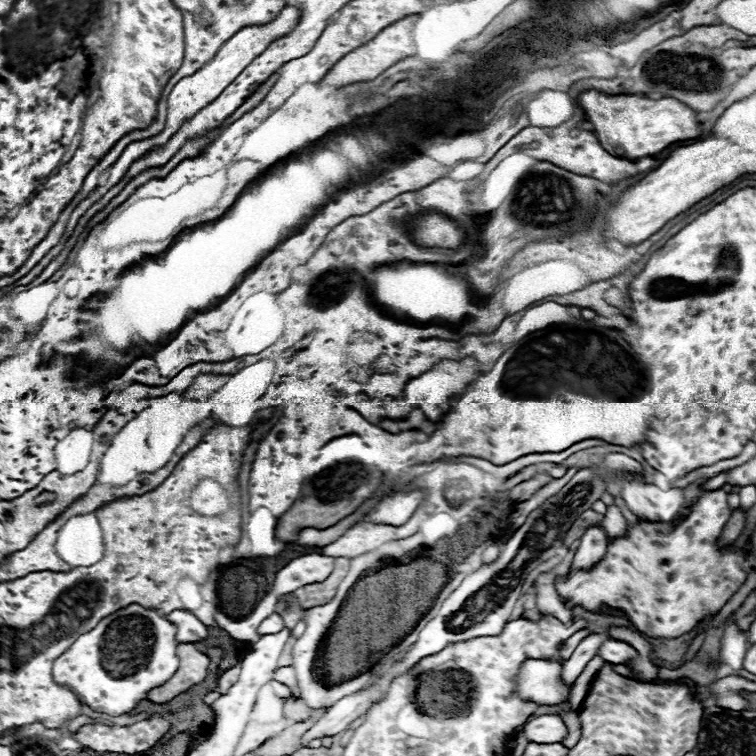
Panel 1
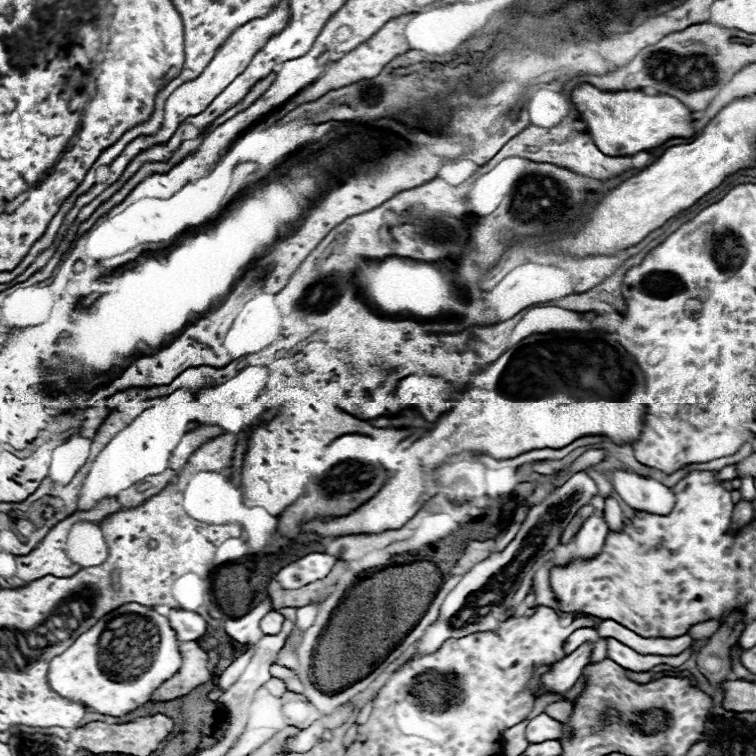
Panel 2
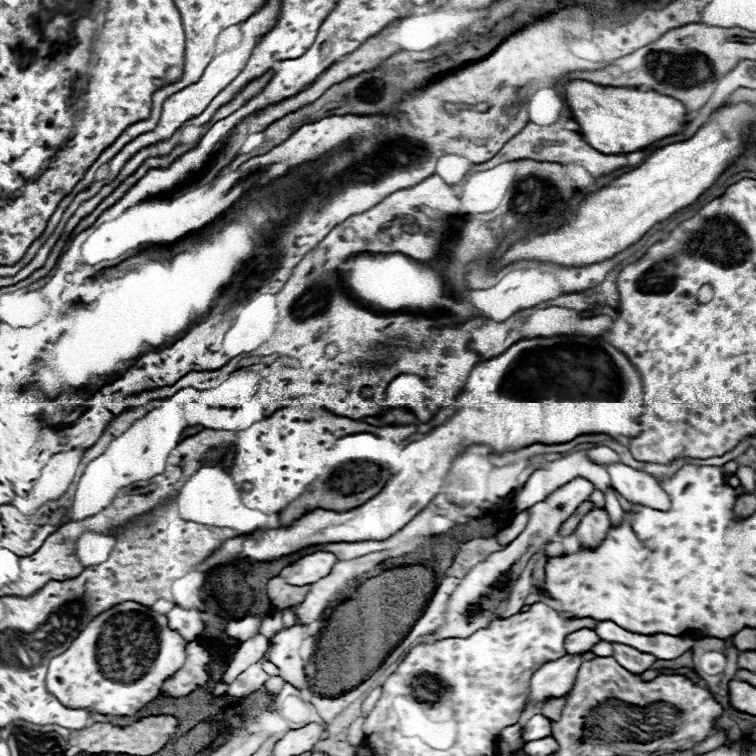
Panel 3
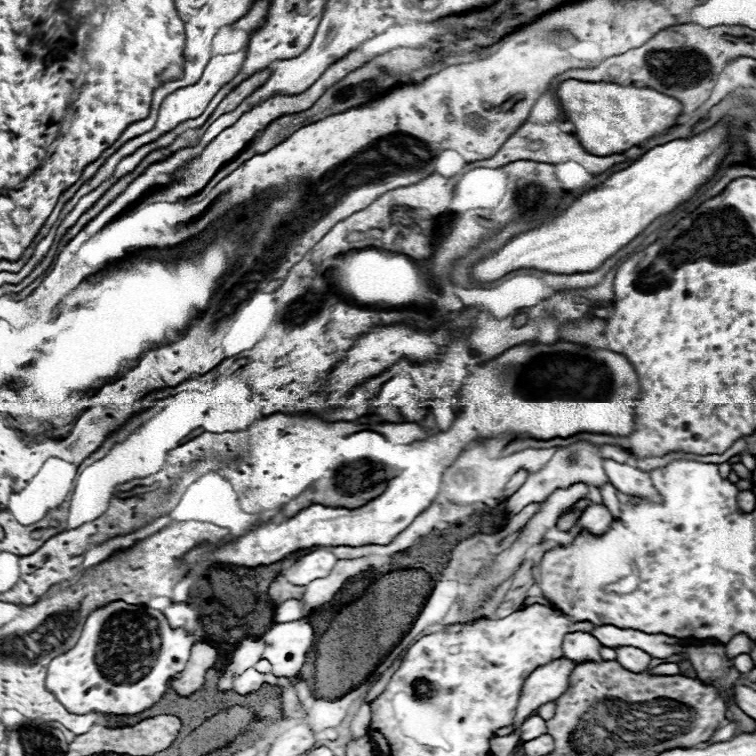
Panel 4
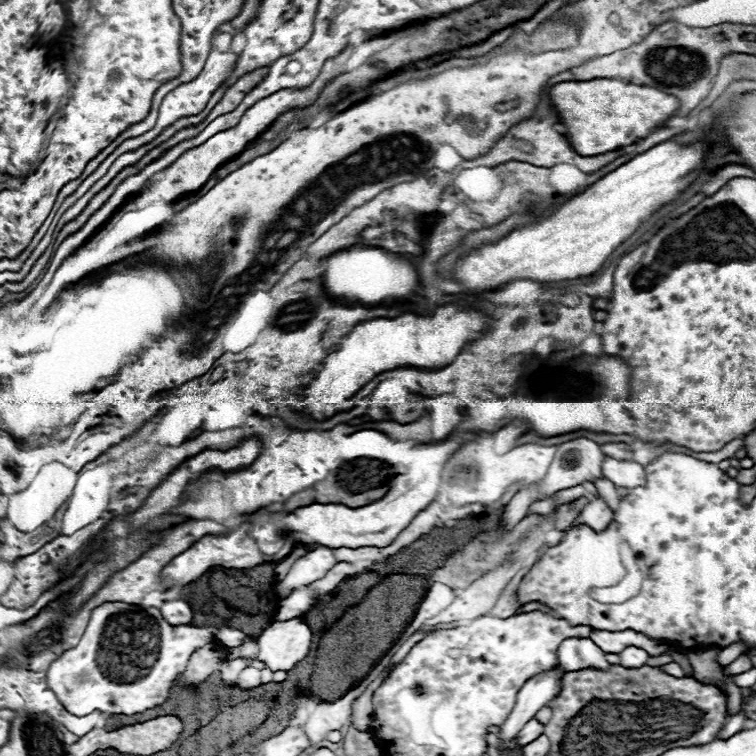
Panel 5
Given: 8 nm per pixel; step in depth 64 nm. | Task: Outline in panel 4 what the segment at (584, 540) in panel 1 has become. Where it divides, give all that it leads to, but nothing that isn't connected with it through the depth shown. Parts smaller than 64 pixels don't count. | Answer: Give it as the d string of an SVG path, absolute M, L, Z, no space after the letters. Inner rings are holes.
M590 504L576 522L576 528L586 528L592 534L604 534L612 522L614 518L604 504Z

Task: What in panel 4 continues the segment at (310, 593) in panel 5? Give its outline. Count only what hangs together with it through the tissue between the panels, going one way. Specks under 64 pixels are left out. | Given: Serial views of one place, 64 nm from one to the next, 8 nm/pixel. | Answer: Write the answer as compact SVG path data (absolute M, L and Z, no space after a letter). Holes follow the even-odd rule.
M304 598L296 600L286 600L276 608L276 622L288 622L288 620L300 620L302 618L302 608L304 608Z

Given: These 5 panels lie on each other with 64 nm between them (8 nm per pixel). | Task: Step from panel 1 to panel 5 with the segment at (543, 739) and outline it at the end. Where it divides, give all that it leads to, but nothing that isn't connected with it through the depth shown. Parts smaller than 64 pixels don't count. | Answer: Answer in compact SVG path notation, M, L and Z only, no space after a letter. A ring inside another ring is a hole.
M534 718L534 720L530 720L520 732L518 732L518 736L516 736L516 746L524 746L524 744L530 744L532 740L536 740L536 736L540 736L542 734L542 730L544 730L544 726Z

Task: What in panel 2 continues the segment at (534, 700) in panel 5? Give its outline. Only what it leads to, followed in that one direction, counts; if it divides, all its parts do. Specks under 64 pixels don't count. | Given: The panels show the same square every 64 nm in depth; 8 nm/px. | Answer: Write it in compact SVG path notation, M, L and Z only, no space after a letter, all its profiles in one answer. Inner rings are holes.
M582 644L576 652L554 662L550 666L550 670L540 676L542 688L548 692L554 692L554 694L566 694L580 678L582 668L590 662L592 648L594 648L594 644Z

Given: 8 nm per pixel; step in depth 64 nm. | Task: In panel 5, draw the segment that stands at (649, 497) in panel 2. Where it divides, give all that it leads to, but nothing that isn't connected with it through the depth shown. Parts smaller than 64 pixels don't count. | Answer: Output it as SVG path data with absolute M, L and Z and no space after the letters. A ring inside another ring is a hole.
M604 456L604 478L612 480L616 486L624 486L624 488L636 488L636 486L644 486L646 484L646 476L644 470L638 462L632 460L616 460L610 456Z

